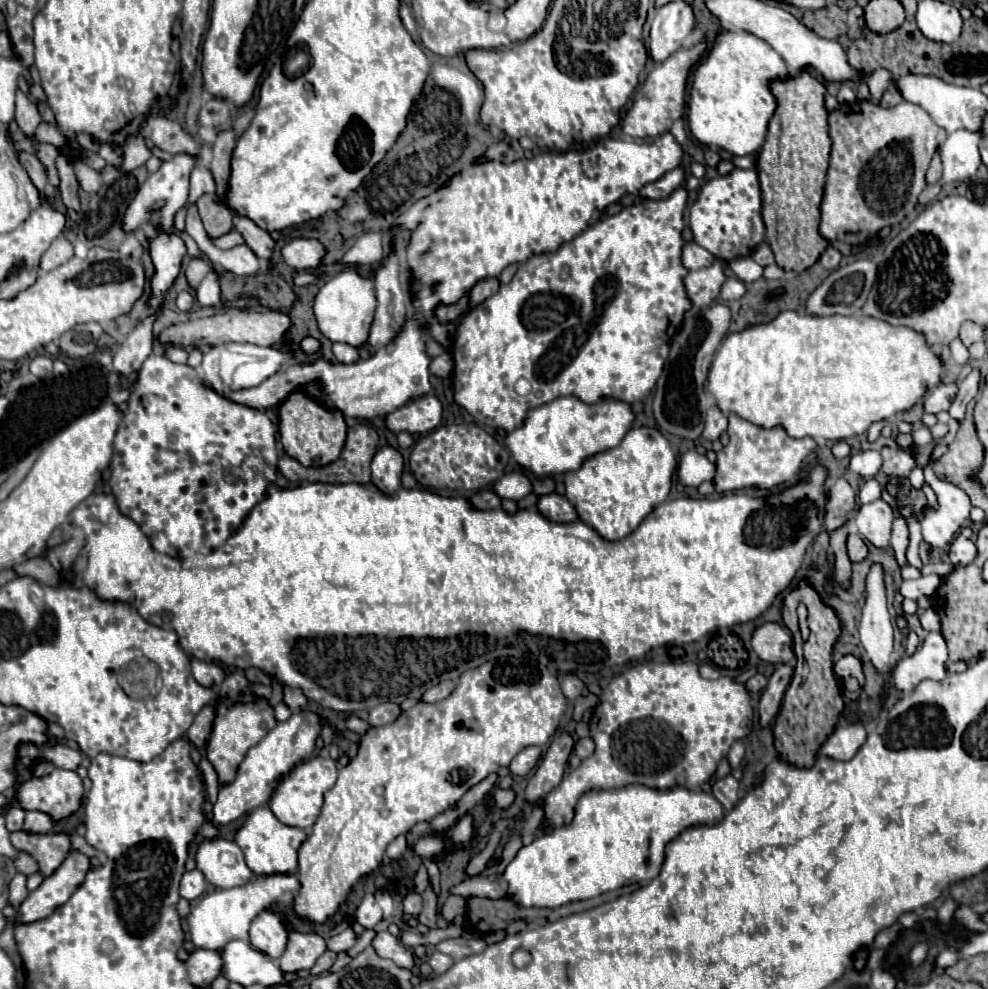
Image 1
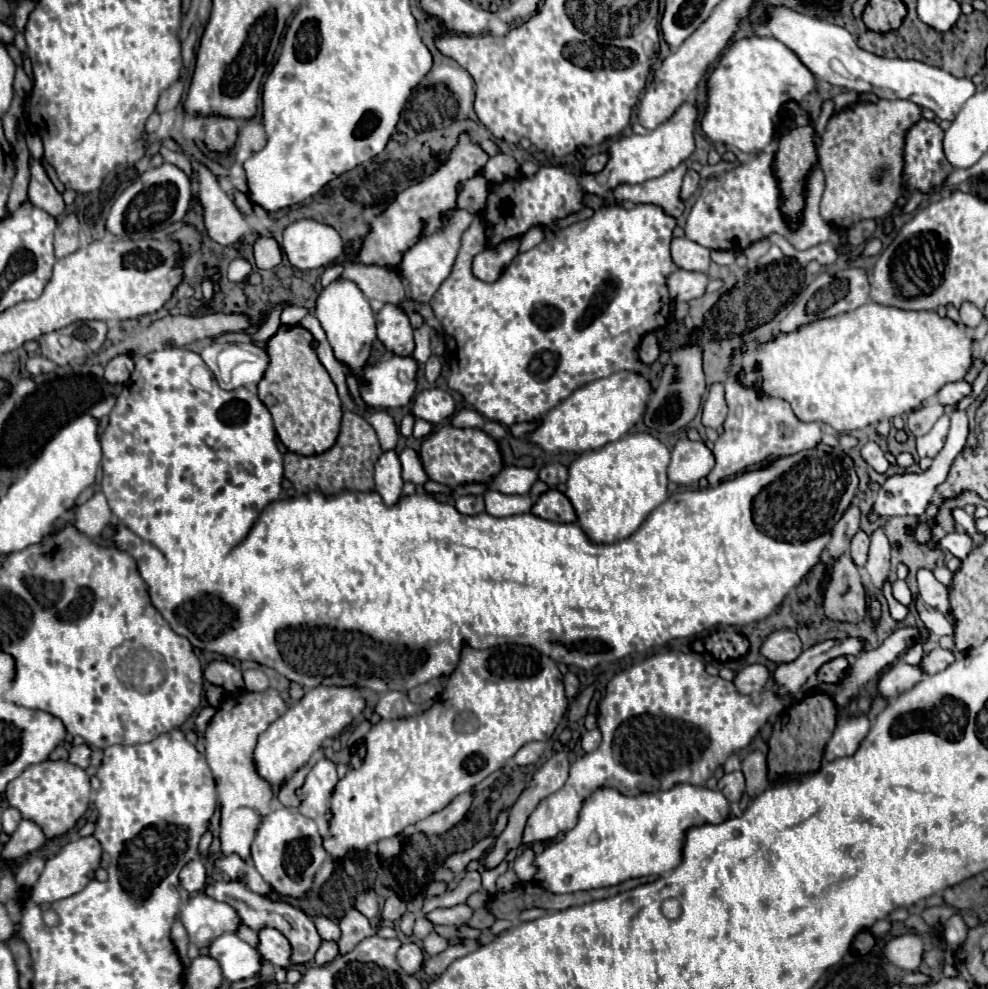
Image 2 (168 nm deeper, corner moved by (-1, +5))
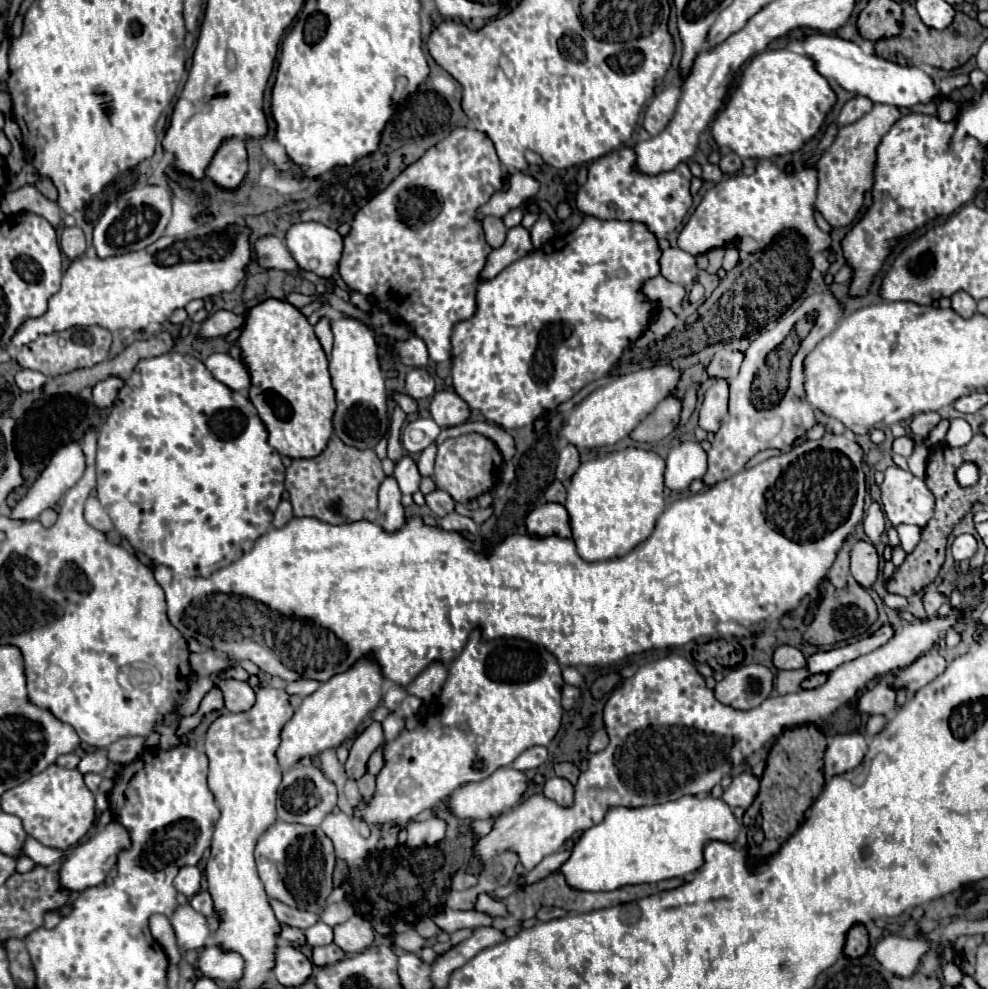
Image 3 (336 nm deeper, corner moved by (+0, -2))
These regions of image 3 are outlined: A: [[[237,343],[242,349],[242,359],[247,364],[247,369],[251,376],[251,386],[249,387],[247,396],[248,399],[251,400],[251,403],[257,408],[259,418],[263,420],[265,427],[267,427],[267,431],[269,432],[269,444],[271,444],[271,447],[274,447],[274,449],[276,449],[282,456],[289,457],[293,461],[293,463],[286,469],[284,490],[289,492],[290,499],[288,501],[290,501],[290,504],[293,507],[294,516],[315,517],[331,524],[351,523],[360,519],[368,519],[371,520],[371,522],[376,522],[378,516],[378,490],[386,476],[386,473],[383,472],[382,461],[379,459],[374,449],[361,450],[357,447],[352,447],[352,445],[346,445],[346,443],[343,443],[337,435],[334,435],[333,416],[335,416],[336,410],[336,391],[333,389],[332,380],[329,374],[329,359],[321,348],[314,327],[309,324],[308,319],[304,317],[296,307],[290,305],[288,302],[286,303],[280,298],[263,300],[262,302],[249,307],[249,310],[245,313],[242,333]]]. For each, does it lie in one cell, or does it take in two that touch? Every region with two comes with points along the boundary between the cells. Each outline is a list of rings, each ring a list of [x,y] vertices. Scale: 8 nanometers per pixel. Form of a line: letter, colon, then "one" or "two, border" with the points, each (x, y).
A: two, border (333, 433), (323, 450), (315, 456), (292, 459)

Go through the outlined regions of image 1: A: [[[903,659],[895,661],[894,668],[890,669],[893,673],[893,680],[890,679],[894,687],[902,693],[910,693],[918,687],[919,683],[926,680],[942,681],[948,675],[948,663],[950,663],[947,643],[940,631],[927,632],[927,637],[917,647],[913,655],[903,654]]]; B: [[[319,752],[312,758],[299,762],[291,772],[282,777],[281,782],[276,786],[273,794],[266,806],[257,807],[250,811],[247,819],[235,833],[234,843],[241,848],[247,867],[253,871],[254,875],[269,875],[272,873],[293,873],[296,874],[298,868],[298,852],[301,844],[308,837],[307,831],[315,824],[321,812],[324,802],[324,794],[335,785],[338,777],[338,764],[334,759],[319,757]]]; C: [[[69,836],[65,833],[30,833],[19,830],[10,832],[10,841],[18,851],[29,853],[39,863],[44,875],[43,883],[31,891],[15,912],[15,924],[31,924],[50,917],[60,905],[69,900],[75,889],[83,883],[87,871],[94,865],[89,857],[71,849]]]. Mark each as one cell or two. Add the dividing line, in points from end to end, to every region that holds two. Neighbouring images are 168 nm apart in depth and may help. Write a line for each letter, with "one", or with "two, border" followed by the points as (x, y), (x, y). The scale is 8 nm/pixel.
A: one
B: two, border (267, 805), (282, 822), (290, 826), (300, 827), (306, 831)
C: two, border (72, 850), (50, 875), (44, 877)

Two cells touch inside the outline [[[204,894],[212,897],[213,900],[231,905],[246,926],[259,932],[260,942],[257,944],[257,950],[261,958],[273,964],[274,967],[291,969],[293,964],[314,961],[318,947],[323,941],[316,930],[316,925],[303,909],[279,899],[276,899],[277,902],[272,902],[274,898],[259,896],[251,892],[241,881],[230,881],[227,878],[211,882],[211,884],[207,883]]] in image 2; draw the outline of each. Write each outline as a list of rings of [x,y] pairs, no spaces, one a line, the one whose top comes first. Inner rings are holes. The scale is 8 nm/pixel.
[[[227,878],[211,882],[211,884],[207,883],[207,886],[204,887],[204,894],[212,897],[213,900],[231,905],[239,913],[240,920],[243,920],[243,923],[252,930],[260,932],[260,929],[274,928],[286,936],[292,948],[291,960],[293,964],[314,961],[318,947],[323,941],[316,930],[316,925],[313,924],[311,918],[308,918],[303,909],[279,899],[276,899],[277,902],[272,902],[274,898],[259,896],[255,892],[251,892],[241,881],[230,881]]]
[[[274,928],[260,929],[257,950],[262,959],[270,962],[274,967],[291,969],[292,948],[288,938]]]

